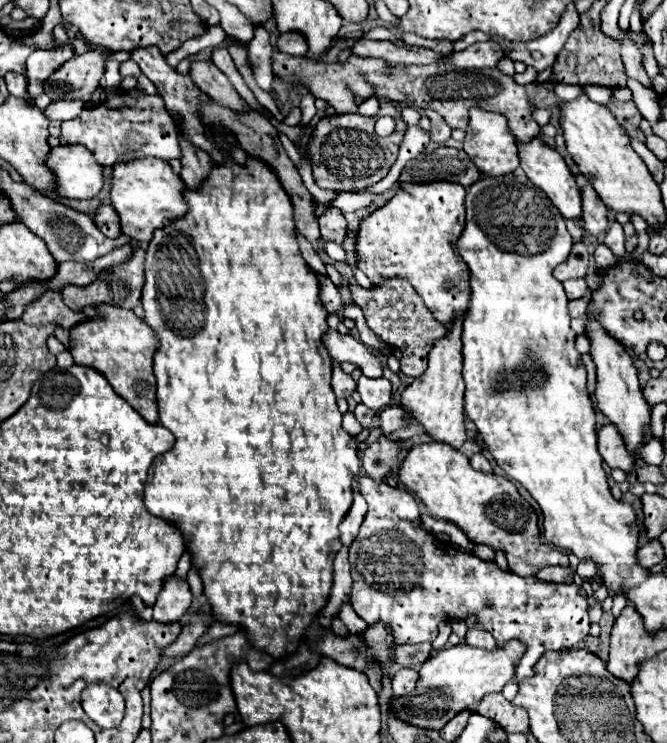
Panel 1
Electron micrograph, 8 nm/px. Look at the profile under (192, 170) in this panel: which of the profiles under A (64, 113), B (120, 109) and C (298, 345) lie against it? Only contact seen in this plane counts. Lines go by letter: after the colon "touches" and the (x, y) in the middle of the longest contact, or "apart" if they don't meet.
A: apart
B: touches (179, 145)
C: touches (202, 180)

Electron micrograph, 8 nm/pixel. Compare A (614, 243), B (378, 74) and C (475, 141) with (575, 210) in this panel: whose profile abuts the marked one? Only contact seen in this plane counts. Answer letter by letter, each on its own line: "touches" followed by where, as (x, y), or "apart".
A: apart
B: touches (527, 142)
C: touches (517, 153)

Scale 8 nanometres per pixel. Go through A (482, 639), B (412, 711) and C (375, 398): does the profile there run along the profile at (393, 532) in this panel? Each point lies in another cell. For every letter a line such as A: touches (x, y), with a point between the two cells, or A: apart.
A: touches (488, 633)
B: touches (520, 656)
C: apart

